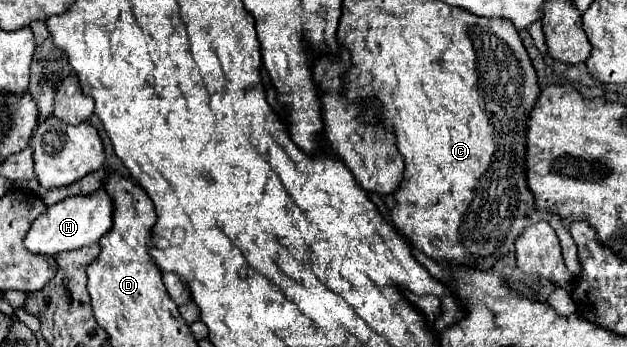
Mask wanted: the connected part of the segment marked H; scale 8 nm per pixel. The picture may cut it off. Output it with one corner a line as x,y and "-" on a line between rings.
99,189
91,195
73,195
51,205
45,213
41,213
33,221
23,243
31,253
57,255
61,251
73,251
97,243
101,235
105,235
111,229
111,223
113,223
113,201
103,189

